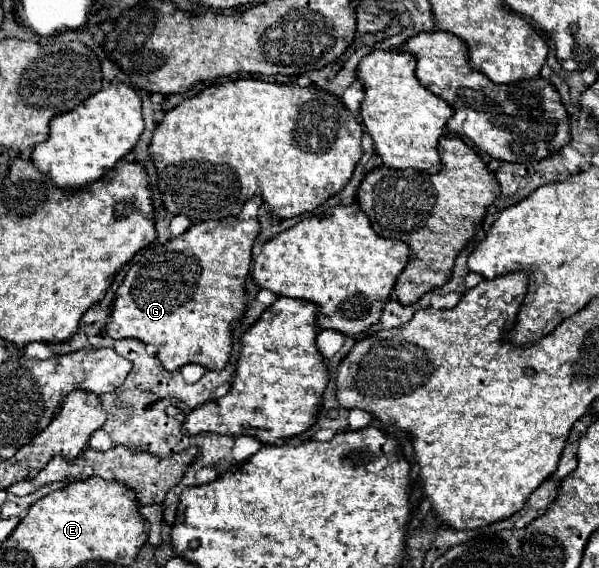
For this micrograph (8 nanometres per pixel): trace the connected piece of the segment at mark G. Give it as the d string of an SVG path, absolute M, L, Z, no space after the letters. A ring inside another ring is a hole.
M252 197L246 201L244 209L236 217L226 217L220 221L202 221L192 225L180 237L170 239L166 245L154 249L152 257L142 263L134 263L122 285L118 287L106 333L112 339L140 339L144 343L152 343L158 353L156 357L164 365L166 371L178 371L188 363L198 363L210 371L220 371L226 367L232 355L232 333L234 323L240 321L248 307L248 293L244 281L250 273L252 264L252 245L260 231L258 209L262 205L262 197Z

